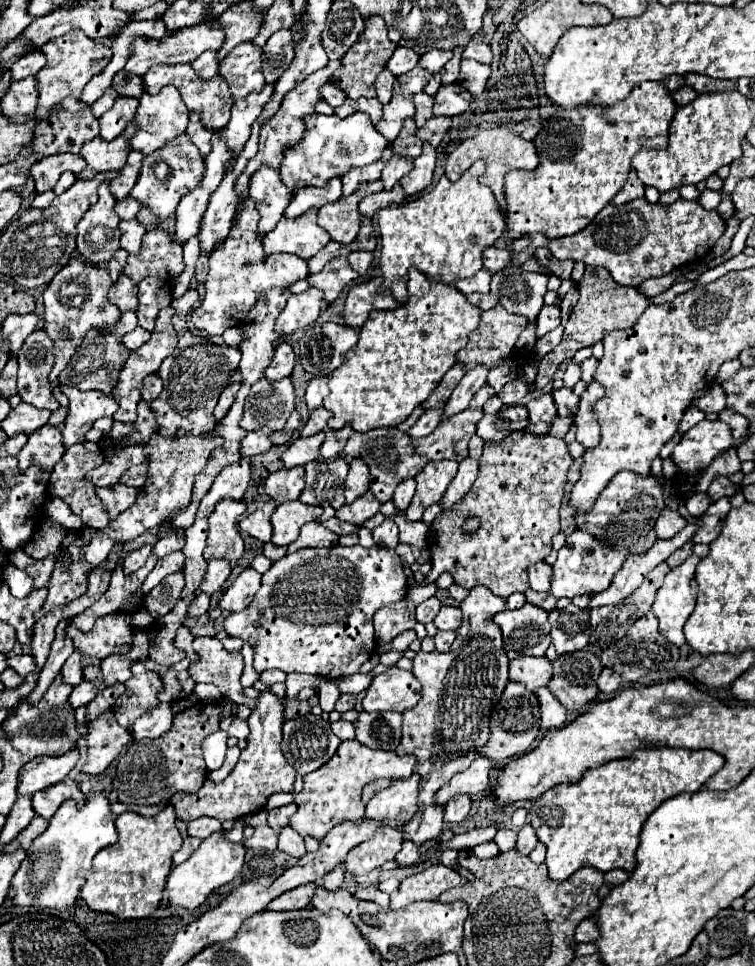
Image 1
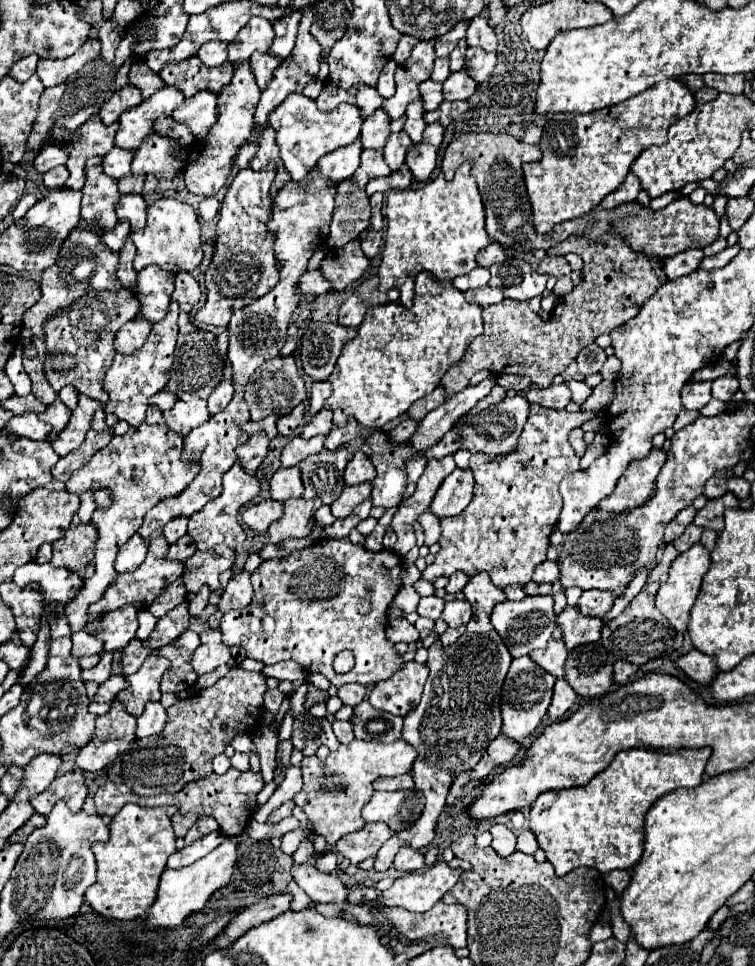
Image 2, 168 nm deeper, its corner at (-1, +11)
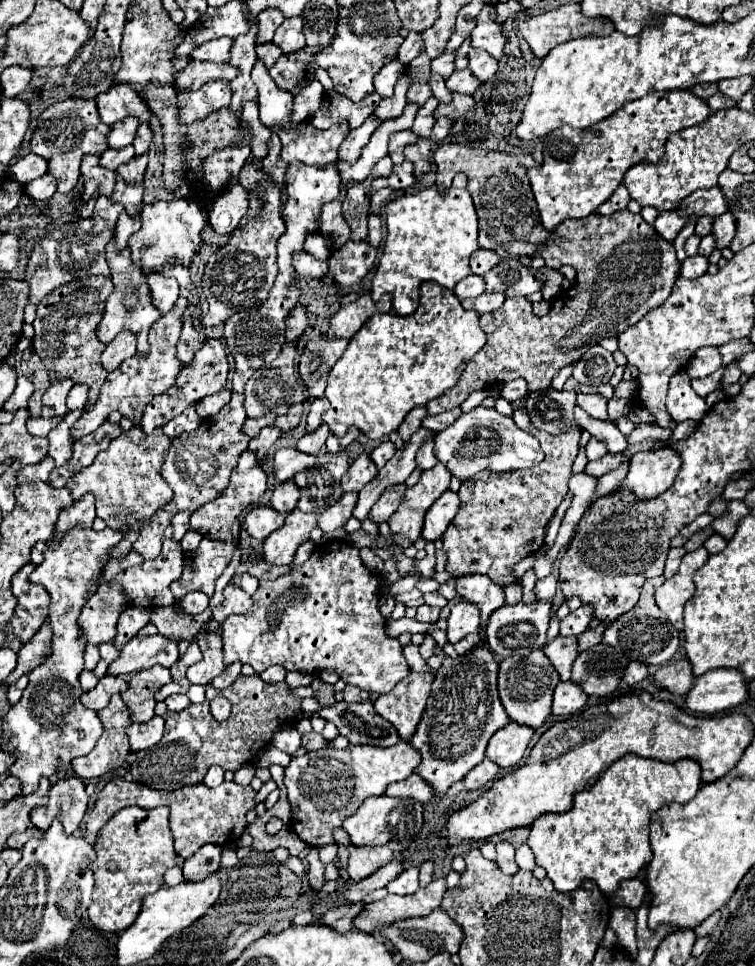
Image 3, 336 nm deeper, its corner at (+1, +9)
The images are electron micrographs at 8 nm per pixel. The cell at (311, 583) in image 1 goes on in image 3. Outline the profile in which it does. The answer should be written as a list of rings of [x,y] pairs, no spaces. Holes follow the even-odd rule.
[[[328,541],[318,545],[304,565],[274,581],[260,581],[260,587],[252,599],[254,607],[250,613],[230,615],[220,625],[226,665],[236,661],[248,663],[258,675],[272,665],[282,665],[288,671],[308,673],[334,669],[348,685],[356,685],[378,695],[392,691],[394,685],[408,675],[408,663],[402,655],[402,645],[398,639],[390,639],[384,633],[386,621],[378,611],[380,577],[362,563],[360,551],[346,541]]]

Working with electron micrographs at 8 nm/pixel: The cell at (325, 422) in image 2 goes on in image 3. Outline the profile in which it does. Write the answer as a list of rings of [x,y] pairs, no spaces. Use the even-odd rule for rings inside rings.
[[[324,423],[324,425],[318,427],[314,433],[308,433],[308,435],[304,435],[302,439],[298,439],[296,449],[298,449],[298,451],[304,451],[304,453],[308,453],[308,455],[318,455],[318,453],[322,451],[328,435],[330,435],[330,429],[328,429],[326,423]]]

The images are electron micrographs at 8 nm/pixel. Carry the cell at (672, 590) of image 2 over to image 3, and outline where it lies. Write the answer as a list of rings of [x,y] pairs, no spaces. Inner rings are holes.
[[[696,549],[682,557],[682,565],[674,577],[664,581],[662,587],[656,589],[656,603],[668,615],[670,623],[680,631],[682,625],[682,609],[694,595],[694,573],[708,561],[708,551]]]

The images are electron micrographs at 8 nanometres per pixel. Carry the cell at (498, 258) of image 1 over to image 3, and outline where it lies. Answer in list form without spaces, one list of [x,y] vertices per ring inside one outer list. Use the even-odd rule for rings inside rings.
[[[478,249],[472,257],[470,257],[470,271],[474,275],[484,275],[486,271],[490,271],[496,263],[498,263],[498,255],[490,253],[488,249]]]

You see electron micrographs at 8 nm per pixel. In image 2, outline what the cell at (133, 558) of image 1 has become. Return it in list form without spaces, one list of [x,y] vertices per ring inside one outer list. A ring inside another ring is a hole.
[[[132,535],[132,539],[128,539],[128,543],[120,549],[120,555],[116,557],[116,571],[124,573],[124,571],[134,571],[140,567],[140,563],[146,557],[146,543],[144,539],[140,539],[140,535]]]

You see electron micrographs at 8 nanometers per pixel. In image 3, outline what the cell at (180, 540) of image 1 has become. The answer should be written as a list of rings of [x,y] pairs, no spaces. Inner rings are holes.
[[[180,511],[180,513],[172,519],[172,529],[174,529],[172,539],[174,539],[174,541],[180,541],[180,539],[184,537],[184,533],[190,529],[190,515],[192,515],[192,513]]]

